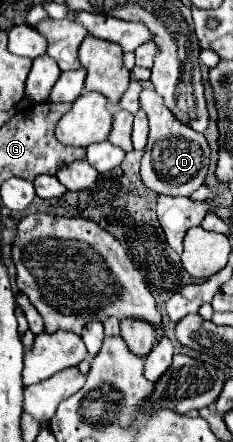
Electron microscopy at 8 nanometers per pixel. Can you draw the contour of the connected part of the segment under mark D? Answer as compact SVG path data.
M144 89L139 96L140 107L147 112L149 122L149 142L145 146L145 154L141 160L141 180L143 184L157 192L167 196L189 196L201 184L207 176L207 166L211 158L209 144L201 132L193 132L193 128L177 122L173 112L165 108L165 102L153 89Z

